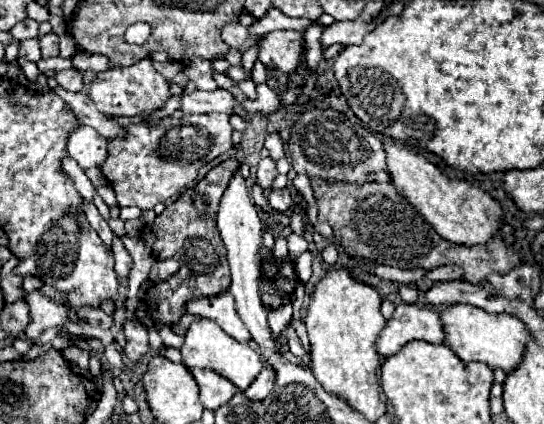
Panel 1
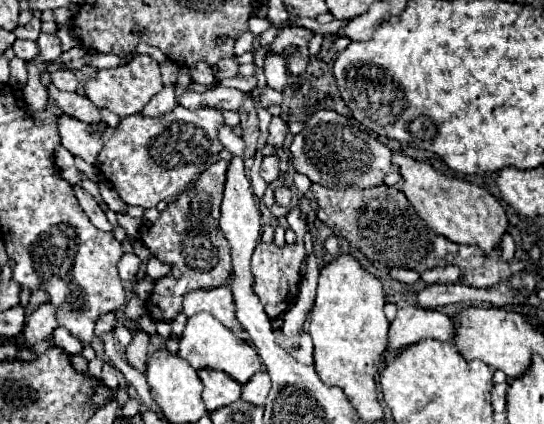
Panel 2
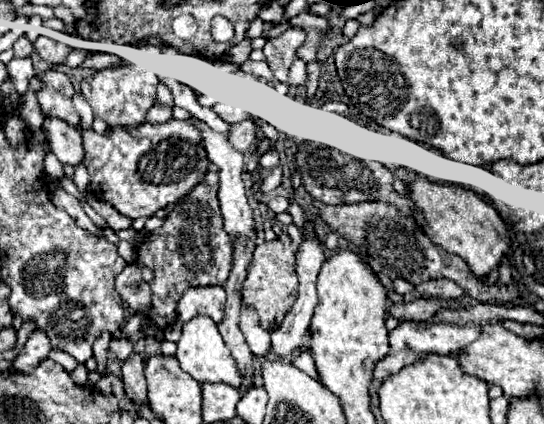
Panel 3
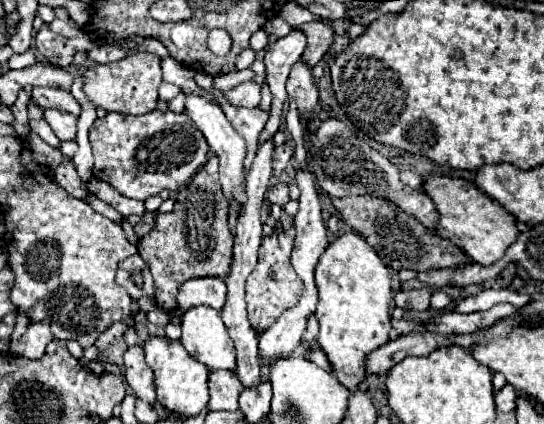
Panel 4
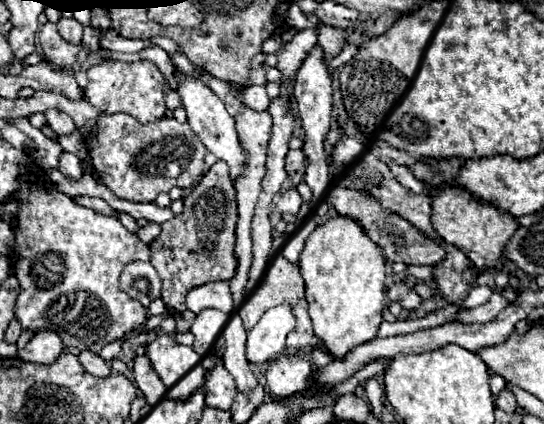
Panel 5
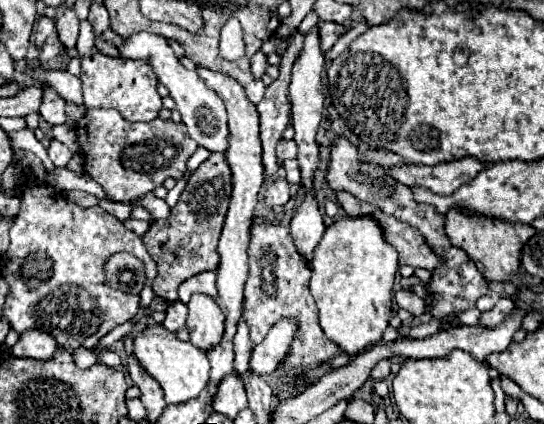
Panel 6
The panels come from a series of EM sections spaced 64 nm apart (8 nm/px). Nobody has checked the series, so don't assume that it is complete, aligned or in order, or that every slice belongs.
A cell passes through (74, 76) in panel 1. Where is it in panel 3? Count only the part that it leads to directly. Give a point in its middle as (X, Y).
(53, 78)

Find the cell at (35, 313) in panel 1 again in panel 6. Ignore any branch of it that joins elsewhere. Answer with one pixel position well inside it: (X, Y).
(36, 345)

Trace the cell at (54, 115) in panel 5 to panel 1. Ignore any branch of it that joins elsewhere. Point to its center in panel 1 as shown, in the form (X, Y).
(87, 147)

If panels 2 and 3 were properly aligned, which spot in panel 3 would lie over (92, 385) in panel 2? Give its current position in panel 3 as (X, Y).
(88, 399)

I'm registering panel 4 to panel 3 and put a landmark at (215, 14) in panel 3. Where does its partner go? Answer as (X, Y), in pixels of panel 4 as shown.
(212, 26)

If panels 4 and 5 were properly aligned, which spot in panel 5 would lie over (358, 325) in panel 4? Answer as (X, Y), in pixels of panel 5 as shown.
(350, 319)

